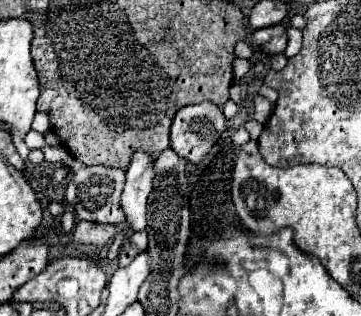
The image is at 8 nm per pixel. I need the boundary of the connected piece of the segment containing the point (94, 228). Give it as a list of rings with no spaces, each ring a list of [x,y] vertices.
[[[82,221],[82,225],[74,227],[74,241],[78,243],[92,243],[92,245],[106,245],[114,235],[116,235],[116,227],[114,225],[100,225],[100,223],[92,223],[92,221]]]

